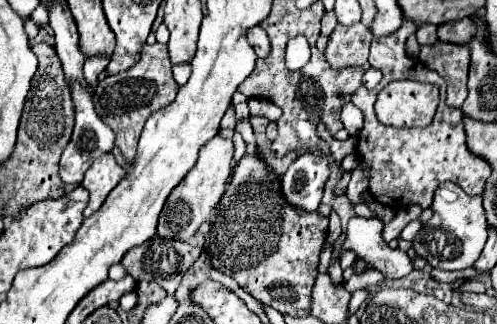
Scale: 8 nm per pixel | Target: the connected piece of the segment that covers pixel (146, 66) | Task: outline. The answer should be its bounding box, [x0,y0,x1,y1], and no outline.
[92,43,178,163]

